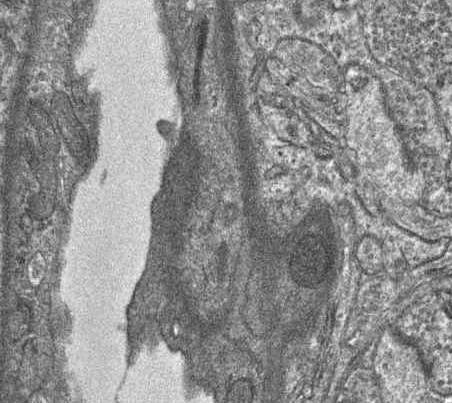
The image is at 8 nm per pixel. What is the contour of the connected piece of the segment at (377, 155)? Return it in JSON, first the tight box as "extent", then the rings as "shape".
{"extent":[343,64,426,204],"shape":[[[352,64],[345,71],[343,91],[348,98],[345,138],[356,162],[385,196],[404,204],[422,204],[426,193],[425,176],[407,154],[398,126],[387,108],[380,79]]]}

